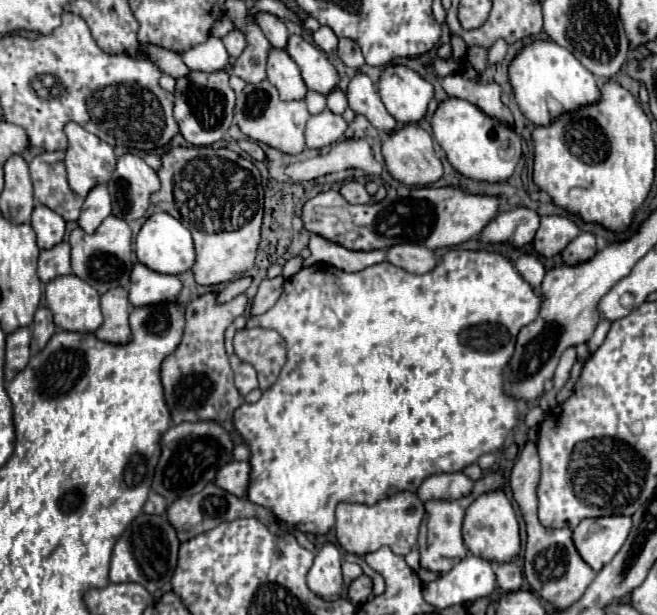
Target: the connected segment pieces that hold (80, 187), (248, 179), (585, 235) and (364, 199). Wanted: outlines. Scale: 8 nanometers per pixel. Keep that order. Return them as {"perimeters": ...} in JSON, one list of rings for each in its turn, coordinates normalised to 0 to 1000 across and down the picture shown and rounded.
{"perimeters":[[[[102,198],[99,202],[99,221],[102,221],[102,244],[99,244],[99,273],[102,273],[102,293],[111,312],[117,312],[120,319],[132,319],[135,309],[148,299],[163,299],[169,293],[169,283],[175,276],[175,247],[172,241],[151,228],[145,218],[132,215],[129,208],[123,208],[114,198]]],[[[269,237],[257,241],[245,250],[245,273],[239,276],[245,306],[230,315],[230,332],[242,335],[248,345],[269,354],[291,380],[297,397],[297,455],[303,462],[339,462],[358,452],[367,452],[379,442],[388,426],[391,400],[394,400],[394,374],[400,358],[400,302],[397,283],[382,257],[370,257],[367,250],[349,241],[324,241],[324,237]]],[[[884,377],[878,387],[872,387],[860,407],[854,410],[860,429],[878,429],[887,423],[896,423],[909,410],[906,403],[906,380],[900,377]]],[[[540,293],[525,296],[516,312],[519,312],[519,319],[522,319],[531,332],[559,332],[559,328],[565,325],[565,319],[559,315],[556,302],[553,302],[549,296],[540,296]]]]}

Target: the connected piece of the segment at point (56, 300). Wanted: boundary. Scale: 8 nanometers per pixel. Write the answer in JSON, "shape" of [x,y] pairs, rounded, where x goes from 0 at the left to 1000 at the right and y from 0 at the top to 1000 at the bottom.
{"shape":[[[114,446],[75,455],[68,462],[68,485],[93,537],[145,540],[157,527],[151,475]]]}

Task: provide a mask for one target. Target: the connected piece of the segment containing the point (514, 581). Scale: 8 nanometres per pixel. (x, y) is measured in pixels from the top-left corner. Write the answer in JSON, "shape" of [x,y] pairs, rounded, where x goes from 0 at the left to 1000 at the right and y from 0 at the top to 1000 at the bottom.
{"shape":[[[753,914],[753,933],[756,933],[756,950],[769,963],[790,959],[796,950],[796,930],[787,914],[769,914],[769,917]]]}

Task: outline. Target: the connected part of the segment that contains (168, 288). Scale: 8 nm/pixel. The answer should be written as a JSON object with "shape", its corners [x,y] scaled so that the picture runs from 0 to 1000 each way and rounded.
{"shape":[[[209,426],[199,439],[199,465],[196,465],[196,491],[202,498],[227,498],[239,491],[269,488],[275,475],[275,459],[269,449],[242,446],[221,429]]]}

